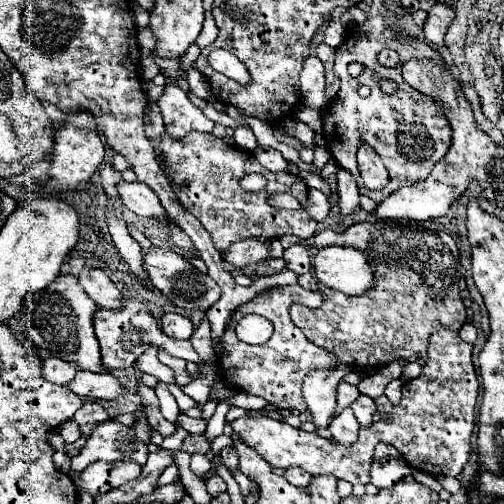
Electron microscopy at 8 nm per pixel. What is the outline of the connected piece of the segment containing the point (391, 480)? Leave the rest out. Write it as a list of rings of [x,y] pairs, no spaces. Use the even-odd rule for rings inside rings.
[[[397,457],[375,459],[371,465],[371,483],[379,489],[385,489],[395,485],[403,477],[411,475],[411,471],[413,469],[407,465],[405,459],[397,459]]]

